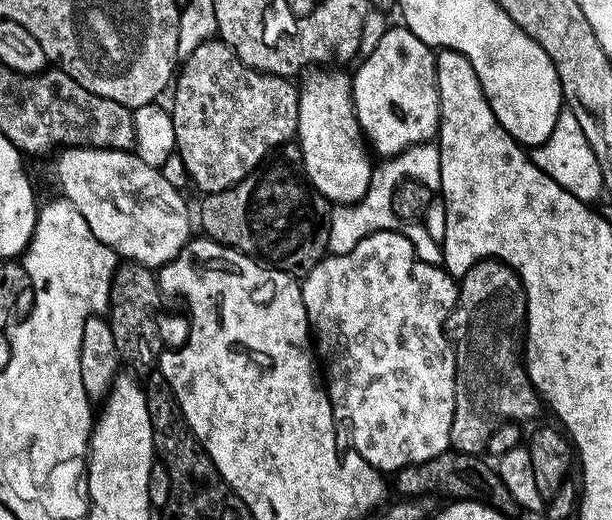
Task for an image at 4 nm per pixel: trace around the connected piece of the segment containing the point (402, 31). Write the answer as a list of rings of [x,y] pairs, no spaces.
[[[392,25],[386,33],[382,33],[382,41],[378,41],[374,53],[359,60],[360,68],[352,75],[352,100],[358,125],[364,131],[369,148],[377,156],[400,155],[414,145],[437,138],[440,130],[440,94],[436,84],[436,57],[437,52],[427,47],[418,37],[414,37],[408,27]]]

